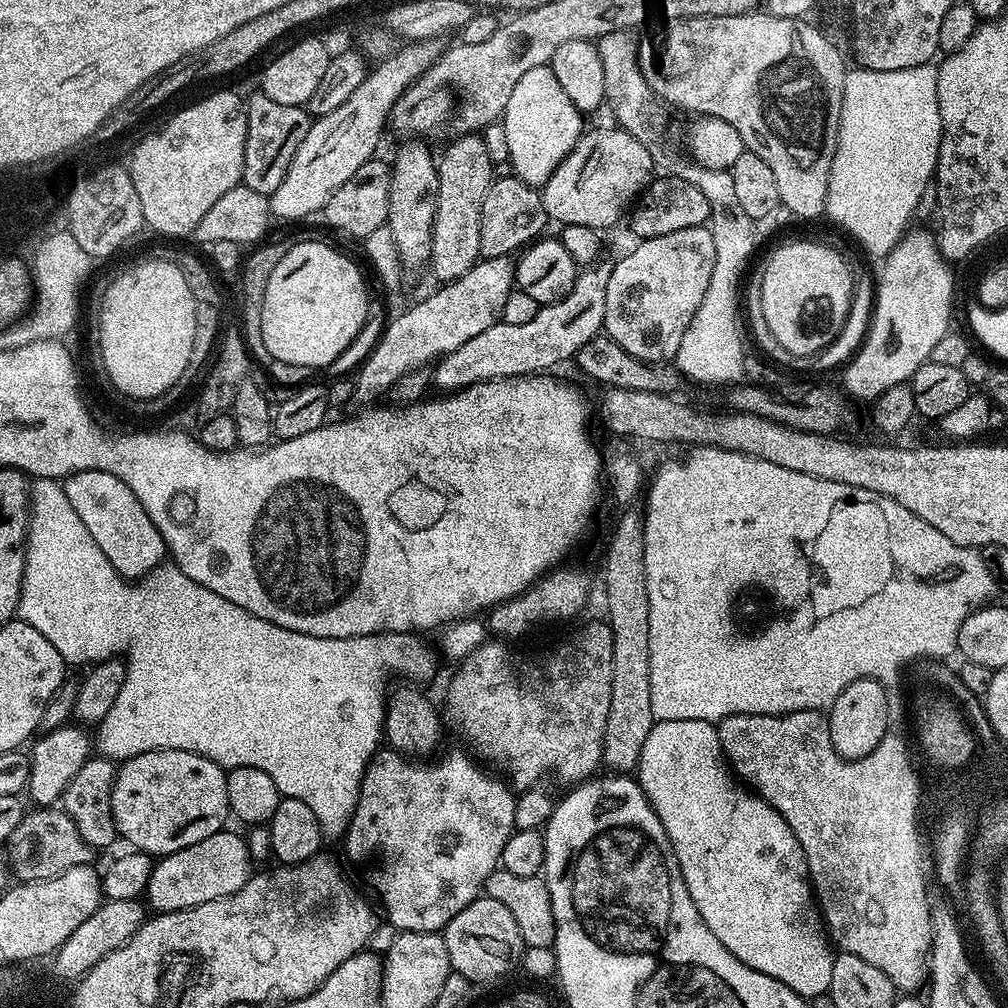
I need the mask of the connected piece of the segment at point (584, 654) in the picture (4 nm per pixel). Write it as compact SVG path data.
M588 624L541 656L512 656L503 642L500 638L489 639L464 657L457 667L461 668L448 684L448 716L453 726L481 761L497 764L501 773L512 775L513 789L535 788L543 781L540 779L551 772L568 786L589 779L602 764L604 731L610 715L611 666L614 664L610 624Z

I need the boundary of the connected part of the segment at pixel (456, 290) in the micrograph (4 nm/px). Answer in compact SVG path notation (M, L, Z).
M512 256L490 258L489 260L481 258L477 260L473 268L466 270L466 274L462 274L462 278L447 281L443 286L440 286L437 292L430 293L425 300L418 301L413 308L406 309L401 316L396 316L393 320L391 317L385 323L375 348L367 353L366 359L368 361L361 366L360 373L355 373L356 389L352 404L356 406L375 405L379 401L376 399L379 396L383 397L388 388L394 386L398 379L406 373L423 369L426 366L423 364L429 363L428 365L431 365L440 357L458 350L458 346L470 342L470 338L482 334L482 330L490 330L490 326L501 323L502 306L506 306L506 298L510 298L515 283L516 265Z

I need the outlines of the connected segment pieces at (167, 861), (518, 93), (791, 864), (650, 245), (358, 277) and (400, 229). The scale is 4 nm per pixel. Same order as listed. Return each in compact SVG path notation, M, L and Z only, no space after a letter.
M225 830L210 834L210 838L202 838L202 842L194 842L194 846L186 846L174 854L159 857L152 865L150 880L143 895L147 907L153 913L177 912L233 896L242 890L242 886L246 886L253 875L254 861L247 839L236 832Z
M551 67L526 70L526 74L518 78L518 86L514 86L502 117L511 175L524 184L543 186L585 131L584 120L570 98L562 94L562 86L558 86Z
M656 720L652 729L646 737L645 745L642 746L640 761L638 765L638 779L640 788L646 794L652 809L658 814L666 834L670 838L670 846L678 858L678 866L682 878L686 882L686 890L690 892L690 898L694 906L698 906L698 914L702 914L702 922L710 926L714 938L734 954L746 966L782 982L790 990L805 998L823 996L828 992L830 978L834 970L834 945L828 935L824 917L820 915L815 895L812 890L812 882L808 879L808 859L790 826L761 796L749 790L743 783L734 779L734 773L724 758L724 751L720 745L720 739L716 733L717 725L711 720Z
M703 226L678 230L676 233L663 234L661 237L652 237L649 240L641 239L636 245L638 246L633 252L626 253L620 261L612 264L610 282L606 285L606 318L603 331L614 342L618 342L618 346L622 346L626 354L634 358L645 362L672 362L678 354L678 346L682 346L682 334L686 334L686 326L690 326L690 318L694 318L698 306L702 306L702 298L706 298L706 286L710 286L710 273L714 270L714 240L709 229Z
M300 240L293 248L285 247L280 253L278 266L270 274L269 280L264 288L264 301L262 302L261 312L261 332L262 340L265 342L269 357L274 360L281 360L287 364L293 364L299 368L315 370L315 368L324 368L327 364L332 364L347 348L351 349L356 342L356 336L362 330L362 326L368 317L368 306L370 297L368 297L368 288L364 285L364 276L360 273L360 268L348 256L343 256L336 248L331 248L328 244L323 244L320 240Z
M412 138L390 160L390 198L388 199L388 223L386 227L394 238L401 269L416 272L430 261L430 242L434 230L434 214L438 202L438 164L432 160L427 143Z

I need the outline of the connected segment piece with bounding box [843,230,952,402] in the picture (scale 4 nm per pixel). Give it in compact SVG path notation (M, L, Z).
M909 230L900 237L883 264L884 273L880 280L878 276L875 285L874 311L867 335L843 369L843 391L853 401L871 402L892 386L908 384L914 373L929 363L930 350L934 350L938 338L950 331L952 272L948 269L949 261L940 252L937 237L933 233L931 236L928 232Z

